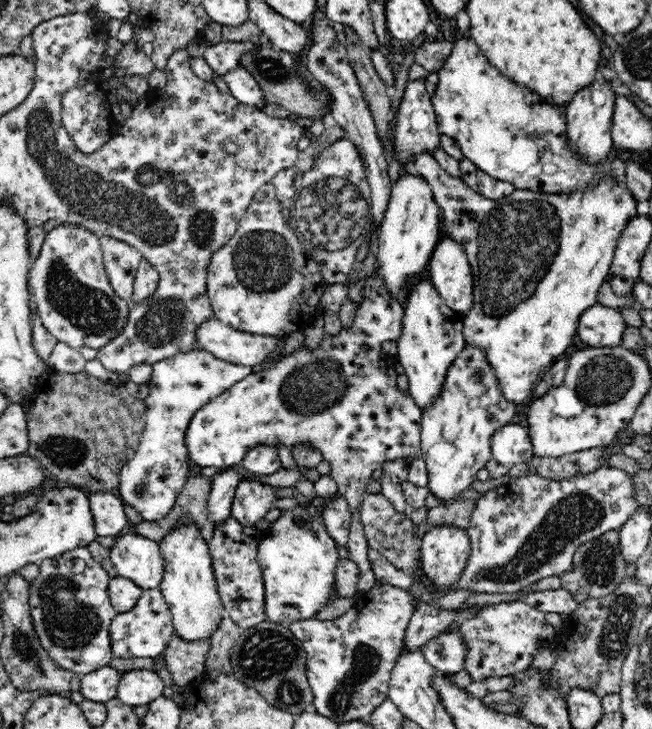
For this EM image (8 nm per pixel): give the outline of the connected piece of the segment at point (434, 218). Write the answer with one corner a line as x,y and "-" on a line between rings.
409,171
393,182
388,209
378,230
377,262
372,274
384,279
384,287
392,297
403,299
400,295
402,286
403,290
409,288
410,282
413,283
423,274
424,267
427,267
433,250
441,239
441,212
432,187
422,175
414,175
413,171

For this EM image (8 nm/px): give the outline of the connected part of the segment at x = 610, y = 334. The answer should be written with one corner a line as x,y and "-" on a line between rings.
597,302
580,315
577,334
587,346
615,347
622,345
622,335
626,327
619,310

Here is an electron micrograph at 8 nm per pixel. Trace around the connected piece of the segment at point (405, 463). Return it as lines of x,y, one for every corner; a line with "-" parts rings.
396,459
383,462
381,466
381,493
399,513
407,513
408,506
401,489
402,482
410,475
410,459

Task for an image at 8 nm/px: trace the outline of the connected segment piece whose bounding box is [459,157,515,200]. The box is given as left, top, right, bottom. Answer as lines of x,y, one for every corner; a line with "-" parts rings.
466,157
459,162
459,169
463,181
486,198
496,200
512,194
515,189
514,185
509,182
492,178

